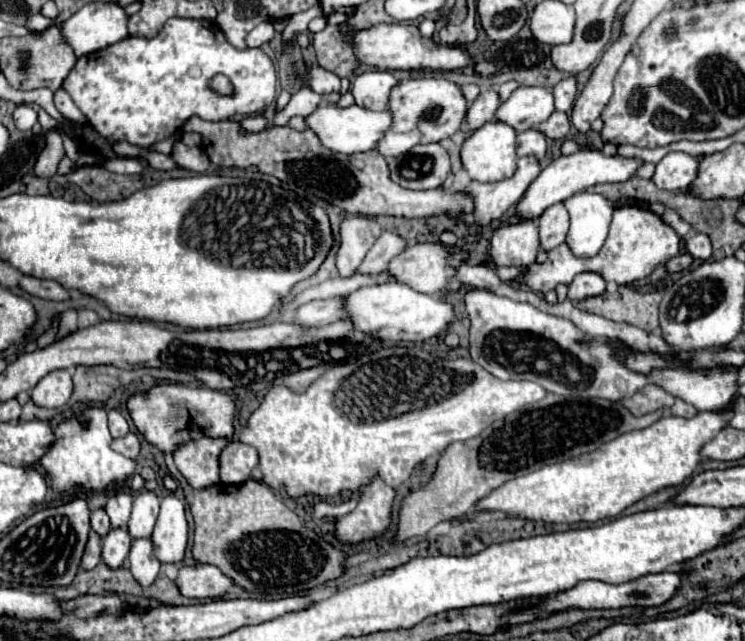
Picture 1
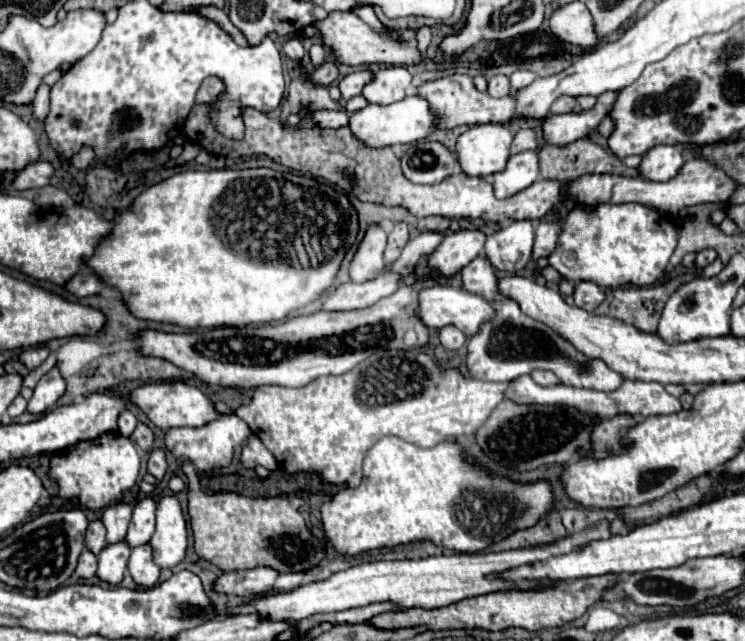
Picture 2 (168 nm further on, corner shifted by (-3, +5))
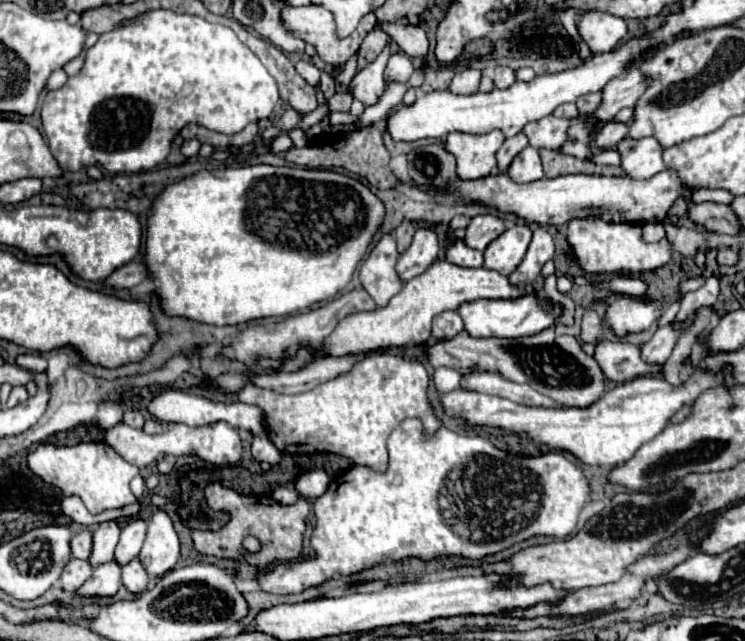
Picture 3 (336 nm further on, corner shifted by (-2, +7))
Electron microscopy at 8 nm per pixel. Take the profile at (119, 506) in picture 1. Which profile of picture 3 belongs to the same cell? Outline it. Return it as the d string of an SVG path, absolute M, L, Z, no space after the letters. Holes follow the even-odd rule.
M105 521L99 523L93 529L93 551L91 551L91 565L101 565L103 561L111 561L115 555L115 547L119 541L121 527L117 521Z

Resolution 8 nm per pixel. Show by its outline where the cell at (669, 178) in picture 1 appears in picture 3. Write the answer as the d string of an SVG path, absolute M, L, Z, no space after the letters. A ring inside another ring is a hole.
M625 137L617 145L617 151L621 155L621 167L629 177L649 179L667 169L663 161L663 147L655 141L655 137L645 137L639 141Z

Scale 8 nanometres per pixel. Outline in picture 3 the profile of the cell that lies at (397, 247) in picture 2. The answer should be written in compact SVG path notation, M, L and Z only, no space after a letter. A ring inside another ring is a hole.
M403 221L395 231L393 231L393 239L397 241L397 251L405 253L407 247L411 245L411 239L415 235L415 227L411 221Z

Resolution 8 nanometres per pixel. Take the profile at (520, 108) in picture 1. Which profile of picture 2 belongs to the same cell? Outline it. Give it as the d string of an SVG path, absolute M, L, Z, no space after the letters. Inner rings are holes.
M450 75L438 81L428 81L422 87L418 87L418 95L422 95L424 99L430 101L434 113L438 115L438 125L452 129L456 125L478 125L478 123L506 123L510 119L514 119L516 115L516 105L514 99L502 97L502 99L494 99L488 93L480 93L474 87L474 81L470 75Z

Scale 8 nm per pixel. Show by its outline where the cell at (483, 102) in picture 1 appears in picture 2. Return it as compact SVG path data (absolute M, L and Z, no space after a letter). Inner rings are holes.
M496 75L488 81L488 93L492 97L504 97L510 95L510 79L506 75Z

